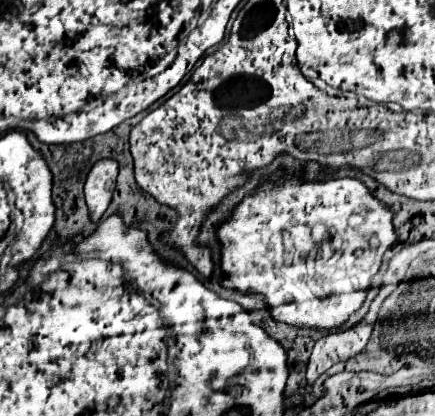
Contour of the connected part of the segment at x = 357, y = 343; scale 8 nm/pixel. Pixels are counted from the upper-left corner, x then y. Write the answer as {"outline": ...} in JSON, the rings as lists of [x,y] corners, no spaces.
{"outline":[[[364,317],[360,323],[356,323],[350,329],[340,329],[336,333],[328,333],[326,337],[320,337],[310,355],[308,373],[306,373],[308,383],[314,383],[334,363],[358,355],[366,347],[374,323],[376,317]]]}

